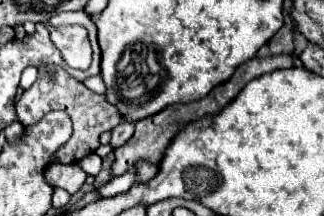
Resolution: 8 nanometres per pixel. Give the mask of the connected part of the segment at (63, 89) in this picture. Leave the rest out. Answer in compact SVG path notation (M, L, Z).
M40 66L36 82L20 96L20 100L16 104L16 114L24 126L32 126L38 120L42 120L44 114L48 114L52 110L64 110L74 124L74 134L72 134L70 142L66 146L62 146L58 152L58 158L64 164L76 164L84 156L96 152L96 148L100 146L100 142L98 142L100 134L106 130L112 130L122 120L118 116L116 108L112 104L108 104L102 94L88 90L82 82L78 82L74 76L70 76L62 66Z

